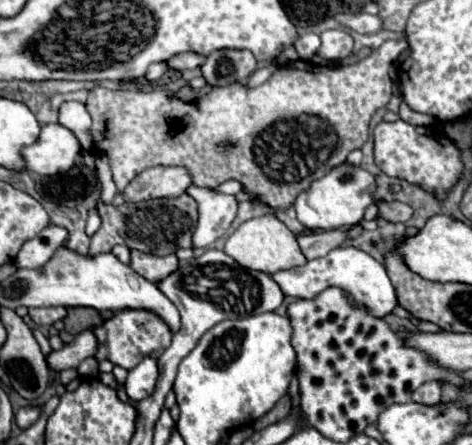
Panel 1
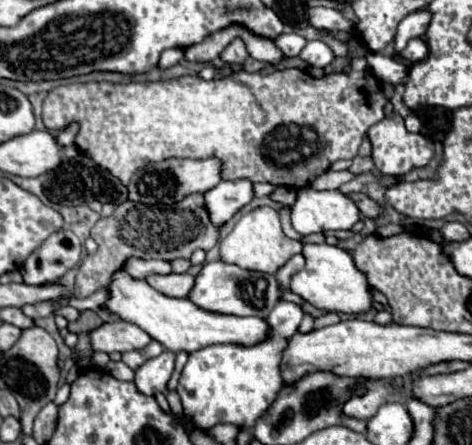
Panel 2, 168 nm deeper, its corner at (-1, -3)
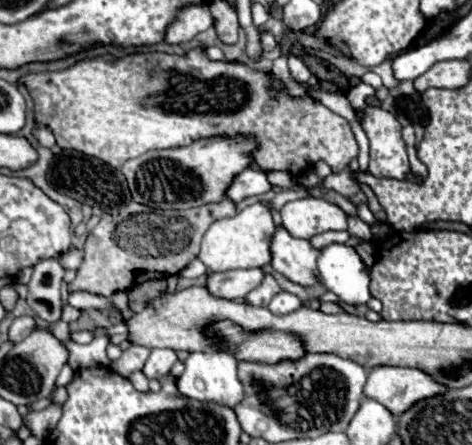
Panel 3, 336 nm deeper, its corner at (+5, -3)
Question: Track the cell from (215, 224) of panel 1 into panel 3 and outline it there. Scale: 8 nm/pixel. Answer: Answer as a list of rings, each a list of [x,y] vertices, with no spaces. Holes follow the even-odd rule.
[[[247,167],[245,171],[241,171],[239,175],[233,177],[231,185],[227,187],[225,191],[225,199],[227,201],[233,201],[233,203],[241,203],[243,199],[247,197],[253,197],[253,195],[263,195],[271,189],[267,177],[263,171],[259,169],[253,169],[253,167]]]

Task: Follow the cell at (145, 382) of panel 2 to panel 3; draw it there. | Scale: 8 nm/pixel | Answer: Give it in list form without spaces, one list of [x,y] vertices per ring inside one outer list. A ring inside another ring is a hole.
[[[151,349],[151,355],[143,367],[143,373],[147,379],[161,379],[169,373],[173,363],[177,361],[177,355],[173,349]]]

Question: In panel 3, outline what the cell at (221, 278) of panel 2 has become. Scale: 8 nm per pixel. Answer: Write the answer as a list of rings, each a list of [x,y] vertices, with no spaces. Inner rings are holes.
[[[237,269],[237,271],[221,271],[209,273],[205,287],[213,297],[219,299],[245,299],[247,293],[259,287],[263,281],[263,269]]]

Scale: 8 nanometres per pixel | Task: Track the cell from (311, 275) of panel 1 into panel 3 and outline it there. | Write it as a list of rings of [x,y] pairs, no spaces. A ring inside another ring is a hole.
[[[281,227],[273,235],[271,255],[273,255],[271,259],[273,269],[285,275],[289,281],[305,289],[323,285],[319,269],[317,269],[317,259],[321,251],[315,249],[311,241],[295,239]]]

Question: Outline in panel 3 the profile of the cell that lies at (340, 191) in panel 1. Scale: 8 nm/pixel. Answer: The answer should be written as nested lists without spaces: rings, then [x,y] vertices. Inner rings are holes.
[[[305,197],[287,203],[281,209],[283,227],[301,239],[311,239],[323,231],[347,229],[347,215],[335,203],[317,197]]]

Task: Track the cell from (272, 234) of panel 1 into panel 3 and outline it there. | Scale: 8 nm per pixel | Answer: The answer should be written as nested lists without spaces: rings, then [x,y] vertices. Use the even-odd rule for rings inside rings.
[[[253,203],[231,219],[221,219],[209,227],[203,237],[199,259],[209,271],[253,269],[271,263],[271,237],[275,233],[271,211],[263,203]]]

